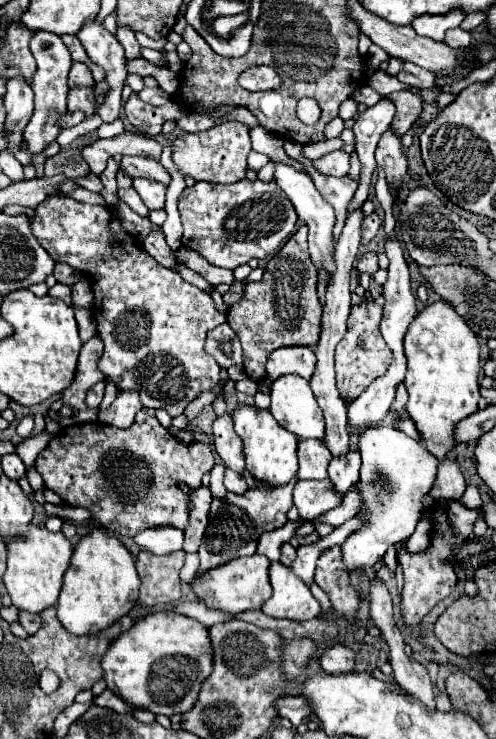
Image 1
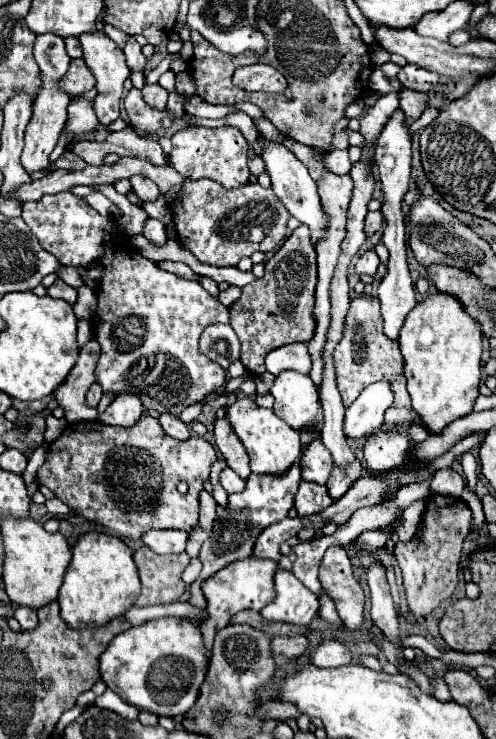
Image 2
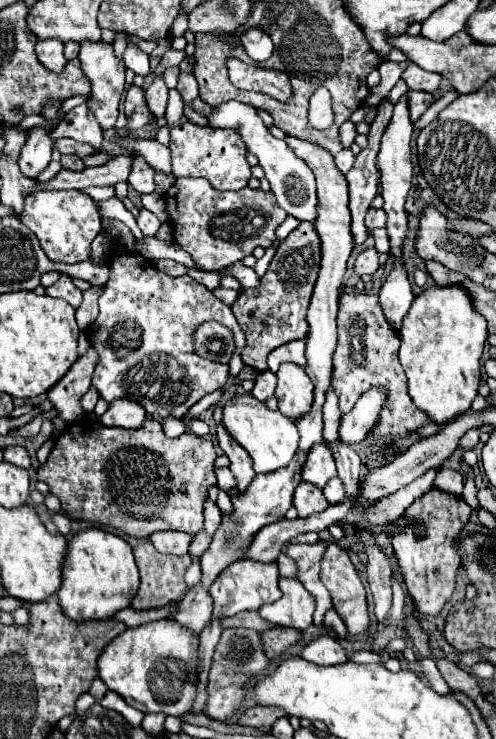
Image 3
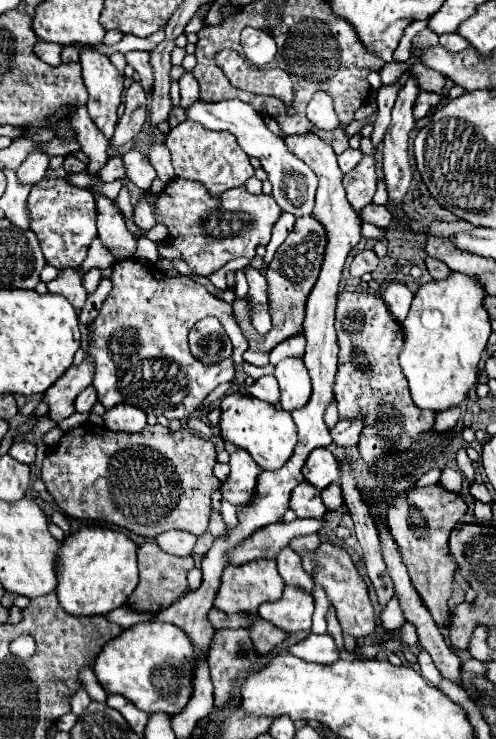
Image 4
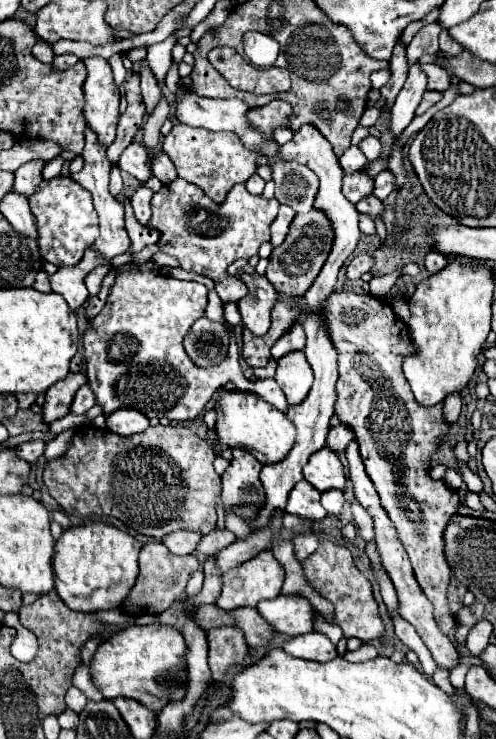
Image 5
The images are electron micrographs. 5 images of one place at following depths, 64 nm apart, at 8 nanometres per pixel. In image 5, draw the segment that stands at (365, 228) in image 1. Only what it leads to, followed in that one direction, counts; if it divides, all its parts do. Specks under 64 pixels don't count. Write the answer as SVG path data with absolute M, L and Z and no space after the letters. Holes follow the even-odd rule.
M376 196L364 198L360 204L356 204L356 208L358 208L360 214L368 214L372 220L384 218L384 204Z

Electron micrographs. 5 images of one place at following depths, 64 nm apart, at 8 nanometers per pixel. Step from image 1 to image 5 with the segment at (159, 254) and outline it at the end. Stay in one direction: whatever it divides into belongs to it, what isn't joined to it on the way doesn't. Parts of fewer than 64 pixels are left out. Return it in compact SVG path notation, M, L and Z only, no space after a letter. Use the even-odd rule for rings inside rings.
M140 186L134 196L130 198L132 202L132 208L134 208L134 214L136 214L136 220L146 226L150 222L150 200L152 200L152 190L146 188L146 186Z

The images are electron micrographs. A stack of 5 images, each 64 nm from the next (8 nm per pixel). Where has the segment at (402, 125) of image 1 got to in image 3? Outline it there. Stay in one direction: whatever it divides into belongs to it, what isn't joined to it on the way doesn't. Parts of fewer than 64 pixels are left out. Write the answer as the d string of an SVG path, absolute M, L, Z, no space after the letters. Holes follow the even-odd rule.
M408 90L406 100L408 100L408 110L410 110L410 120L412 122L416 122L426 112L426 108L434 102L432 94L418 92L418 90Z

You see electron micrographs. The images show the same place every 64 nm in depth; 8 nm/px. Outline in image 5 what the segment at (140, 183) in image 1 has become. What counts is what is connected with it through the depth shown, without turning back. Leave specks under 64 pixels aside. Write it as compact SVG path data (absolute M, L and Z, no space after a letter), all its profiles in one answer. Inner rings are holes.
M132 142L122 152L122 156L118 160L118 168L132 174L140 184L144 184L152 176L152 168L148 164L148 154L146 154L144 146L140 146L138 142Z

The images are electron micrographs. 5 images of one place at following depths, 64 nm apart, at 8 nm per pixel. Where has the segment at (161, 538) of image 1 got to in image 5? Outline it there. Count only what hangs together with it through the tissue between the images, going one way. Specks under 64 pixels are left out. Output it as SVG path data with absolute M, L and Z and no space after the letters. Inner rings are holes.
M170 532L168 536L162 538L162 544L178 556L186 556L186 554L194 554L198 542L200 542L200 534L198 532Z

